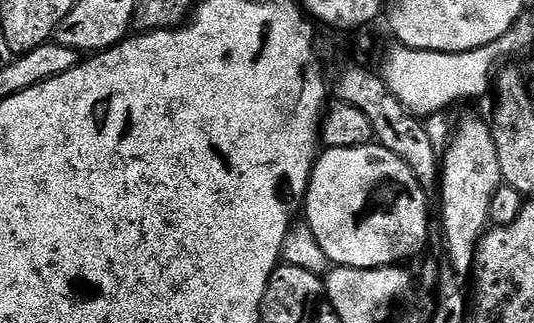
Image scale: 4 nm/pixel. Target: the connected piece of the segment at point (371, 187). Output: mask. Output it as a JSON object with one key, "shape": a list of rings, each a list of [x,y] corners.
{"shape":[[[378,145],[333,149],[327,147],[315,160],[311,180],[307,183],[305,222],[312,227],[321,249],[331,265],[353,269],[393,267],[411,259],[427,243],[427,230],[431,219],[427,216],[428,192],[417,181],[417,177],[389,149]]]}

